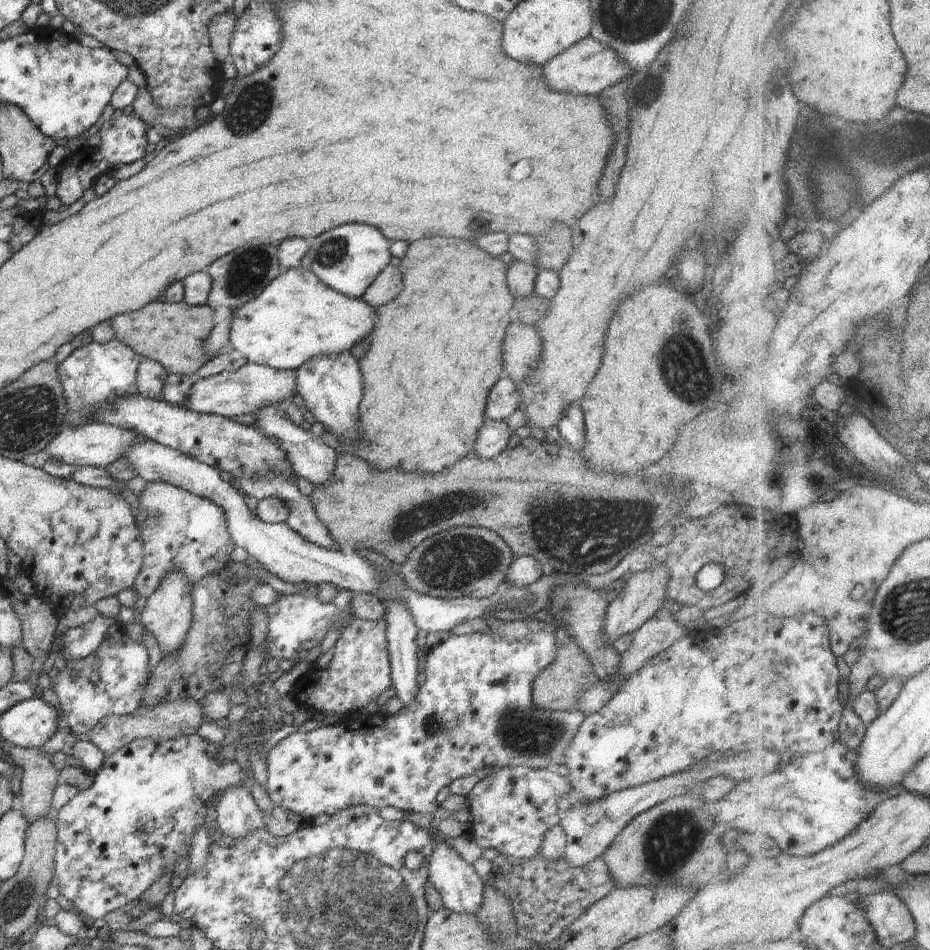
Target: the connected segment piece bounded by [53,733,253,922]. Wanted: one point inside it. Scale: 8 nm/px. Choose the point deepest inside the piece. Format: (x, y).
(113, 840)

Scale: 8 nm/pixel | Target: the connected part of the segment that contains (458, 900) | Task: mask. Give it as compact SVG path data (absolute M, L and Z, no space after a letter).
M440 836L434 837L436 846L428 862L428 883L436 888L440 898L442 898L443 907L456 914L476 914L478 908L484 902L483 886L484 882L479 878L472 865L467 864L449 845L449 840Z

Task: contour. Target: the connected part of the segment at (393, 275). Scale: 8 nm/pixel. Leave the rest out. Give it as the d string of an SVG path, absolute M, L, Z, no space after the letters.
M386 266L372 285L368 286L362 300L372 308L389 304L400 294L403 288L402 282L400 270L396 266Z

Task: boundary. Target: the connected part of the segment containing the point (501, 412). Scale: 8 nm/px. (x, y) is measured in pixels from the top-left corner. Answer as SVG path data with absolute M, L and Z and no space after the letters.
M503 375L487 397L485 419L505 420L519 406L518 386Z

